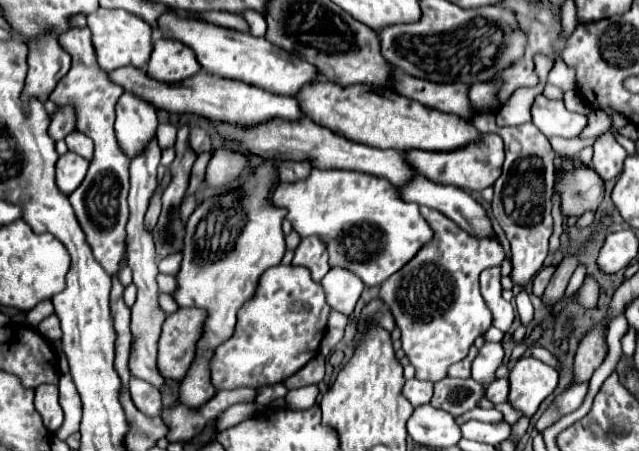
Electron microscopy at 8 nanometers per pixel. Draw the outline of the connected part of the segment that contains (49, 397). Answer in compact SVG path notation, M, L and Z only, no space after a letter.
M39 386L35 390L35 410L41 414L45 428L55 434L63 424L63 410L59 406L59 392L55 386Z

